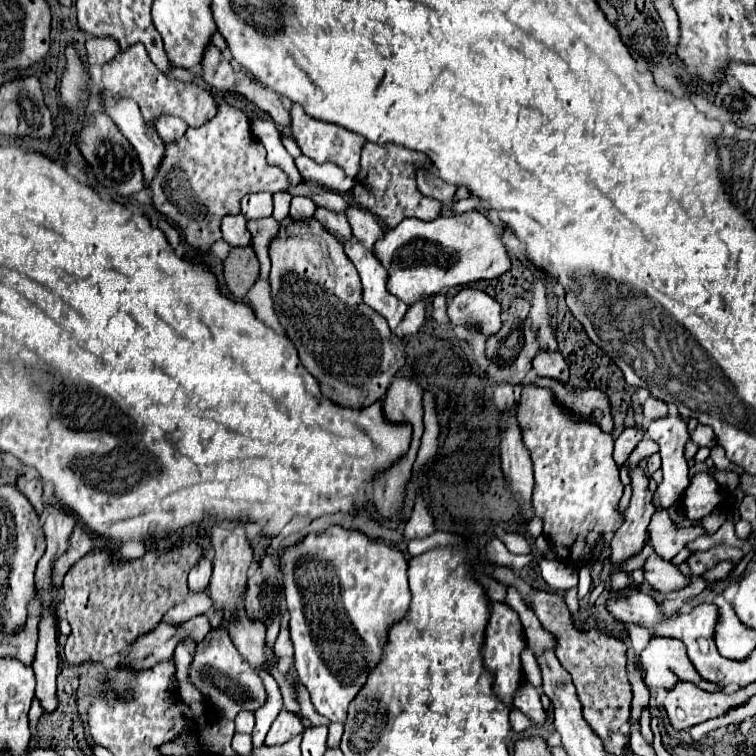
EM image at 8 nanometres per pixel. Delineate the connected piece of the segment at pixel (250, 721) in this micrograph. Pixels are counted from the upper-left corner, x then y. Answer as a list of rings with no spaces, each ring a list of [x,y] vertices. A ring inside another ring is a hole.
[[[242,710],[235,717],[234,723],[236,732],[251,734],[255,725],[254,713]]]

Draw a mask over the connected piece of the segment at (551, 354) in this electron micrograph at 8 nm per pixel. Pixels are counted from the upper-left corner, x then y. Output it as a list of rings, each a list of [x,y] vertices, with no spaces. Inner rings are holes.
[[[540,349],[532,359],[532,367],[542,377],[554,377],[558,381],[568,381],[568,363],[556,349]]]

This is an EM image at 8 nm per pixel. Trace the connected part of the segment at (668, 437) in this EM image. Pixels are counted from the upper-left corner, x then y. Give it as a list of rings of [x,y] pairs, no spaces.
[[[680,415],[654,419],[650,425],[646,425],[646,433],[660,445],[662,455],[664,481],[658,485],[658,497],[654,499],[654,505],[660,503],[668,509],[682,497],[684,489],[688,487],[688,461],[684,457],[684,449],[690,441],[690,433],[686,419]]]

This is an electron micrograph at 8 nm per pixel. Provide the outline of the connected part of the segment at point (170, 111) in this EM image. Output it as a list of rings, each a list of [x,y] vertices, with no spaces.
[[[134,43],[122,53],[118,53],[112,61],[102,67],[102,83],[104,89],[112,93],[112,97],[134,99],[142,111],[142,117],[148,125],[154,125],[162,115],[174,115],[186,121],[188,127],[202,127],[208,119],[218,113],[218,105],[210,91],[198,89],[196,85],[184,85],[168,75],[164,75],[150,59],[148,51],[142,43]]]

